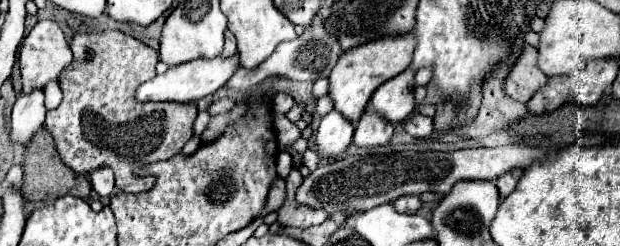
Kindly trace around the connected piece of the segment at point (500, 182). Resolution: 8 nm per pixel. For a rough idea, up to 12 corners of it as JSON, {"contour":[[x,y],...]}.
{"contour":[[513,169],[497,179],[501,201],[515,191],[523,169]]}

